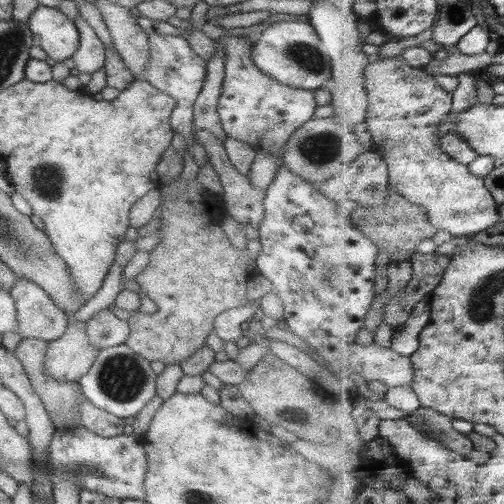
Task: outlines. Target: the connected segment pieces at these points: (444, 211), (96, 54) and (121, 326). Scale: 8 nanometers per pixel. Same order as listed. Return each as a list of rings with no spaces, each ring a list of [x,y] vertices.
[[[402,55],[372,60],[365,69],[365,84],[369,92],[369,114],[362,134],[369,147],[379,153],[389,165],[391,188],[423,208],[435,227],[454,238],[471,238],[501,223],[497,202],[484,180],[470,172],[469,164],[461,164],[441,148],[443,138],[439,138],[439,132],[452,112],[454,94],[441,88],[433,75],[425,72],[425,68],[407,64]]]
[[[79,14],[71,21],[79,31],[79,44],[72,56],[76,66],[74,72],[93,74],[104,64],[104,45]]]
[[[110,307],[95,312],[84,322],[84,328],[89,344],[97,350],[123,344],[129,334],[127,322],[114,316]]]

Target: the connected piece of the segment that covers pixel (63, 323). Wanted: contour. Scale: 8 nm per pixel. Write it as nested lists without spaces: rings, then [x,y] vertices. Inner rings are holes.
[[[15,275],[15,283],[8,293],[16,307],[17,336],[49,341],[59,338],[67,329],[67,315],[52,302],[39,285]]]

